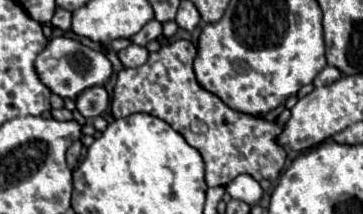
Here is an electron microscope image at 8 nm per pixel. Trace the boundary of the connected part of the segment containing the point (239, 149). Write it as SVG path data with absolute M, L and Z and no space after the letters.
M176 40L172 44L164 44L158 52L152 52L144 66L124 68L118 72L112 94L112 116L126 118L130 114L144 112L168 122L202 154L208 186L226 186L238 174L250 174L254 180L268 178L274 182L286 162L286 150L276 144L280 126L276 122L236 112L218 96L200 88L192 70L194 56L196 46L192 42Z

